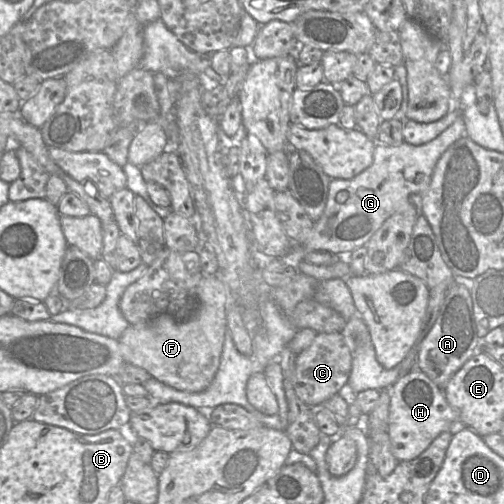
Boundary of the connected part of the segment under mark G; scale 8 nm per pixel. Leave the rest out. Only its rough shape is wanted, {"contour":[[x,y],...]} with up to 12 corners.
{"contour":[[460,115],[423,145],[376,144],[351,179],[332,178],[304,251],[366,246],[427,190],[463,136]]}

